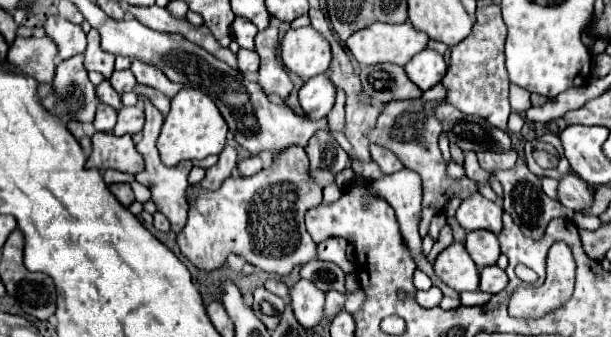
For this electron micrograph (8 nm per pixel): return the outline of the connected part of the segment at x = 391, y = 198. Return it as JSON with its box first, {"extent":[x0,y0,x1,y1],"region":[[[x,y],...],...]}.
{"extent":[370,168,460,299],"region":[[[402,168],[400,172],[388,174],[388,176],[380,178],[380,180],[376,180],[376,182],[372,182],[372,184],[370,184],[370,194],[372,194],[374,198],[386,200],[386,202],[394,208],[396,218],[398,218],[398,222],[400,222],[400,230],[402,230],[404,242],[406,242],[406,246],[410,248],[410,252],[412,252],[412,256],[414,256],[418,268],[426,270],[426,272],[430,274],[433,285],[440,288],[444,296],[459,299],[460,295],[455,290],[446,286],[446,284],[436,276],[432,263],[426,262],[426,260],[422,258],[422,238],[420,238],[420,234],[418,234],[418,224],[420,224],[420,214],[422,214],[422,178],[420,178],[416,172],[412,172],[412,170],[408,170],[408,168]]]}

